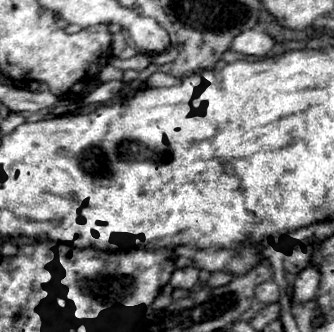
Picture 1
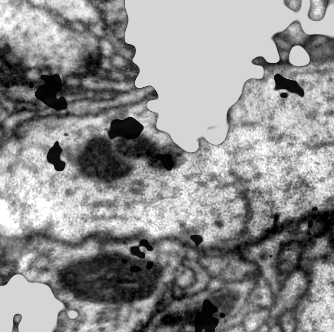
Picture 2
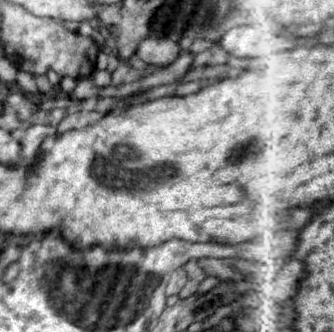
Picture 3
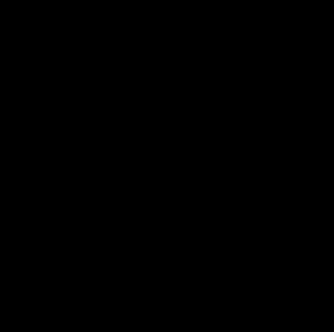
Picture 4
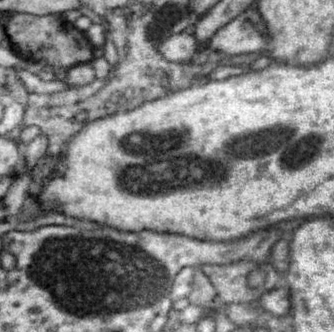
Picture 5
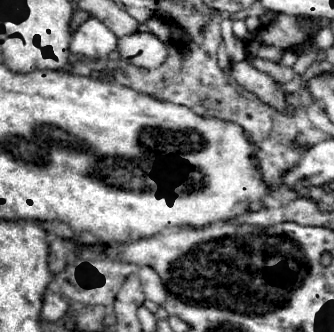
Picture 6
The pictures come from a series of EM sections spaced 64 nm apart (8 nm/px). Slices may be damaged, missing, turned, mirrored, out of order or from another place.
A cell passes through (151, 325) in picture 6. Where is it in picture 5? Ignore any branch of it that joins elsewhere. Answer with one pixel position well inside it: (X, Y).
(189, 317)

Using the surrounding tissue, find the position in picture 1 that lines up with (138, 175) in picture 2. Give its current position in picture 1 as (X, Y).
(143, 179)

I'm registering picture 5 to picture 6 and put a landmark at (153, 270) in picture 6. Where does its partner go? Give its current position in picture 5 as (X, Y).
(181, 270)

